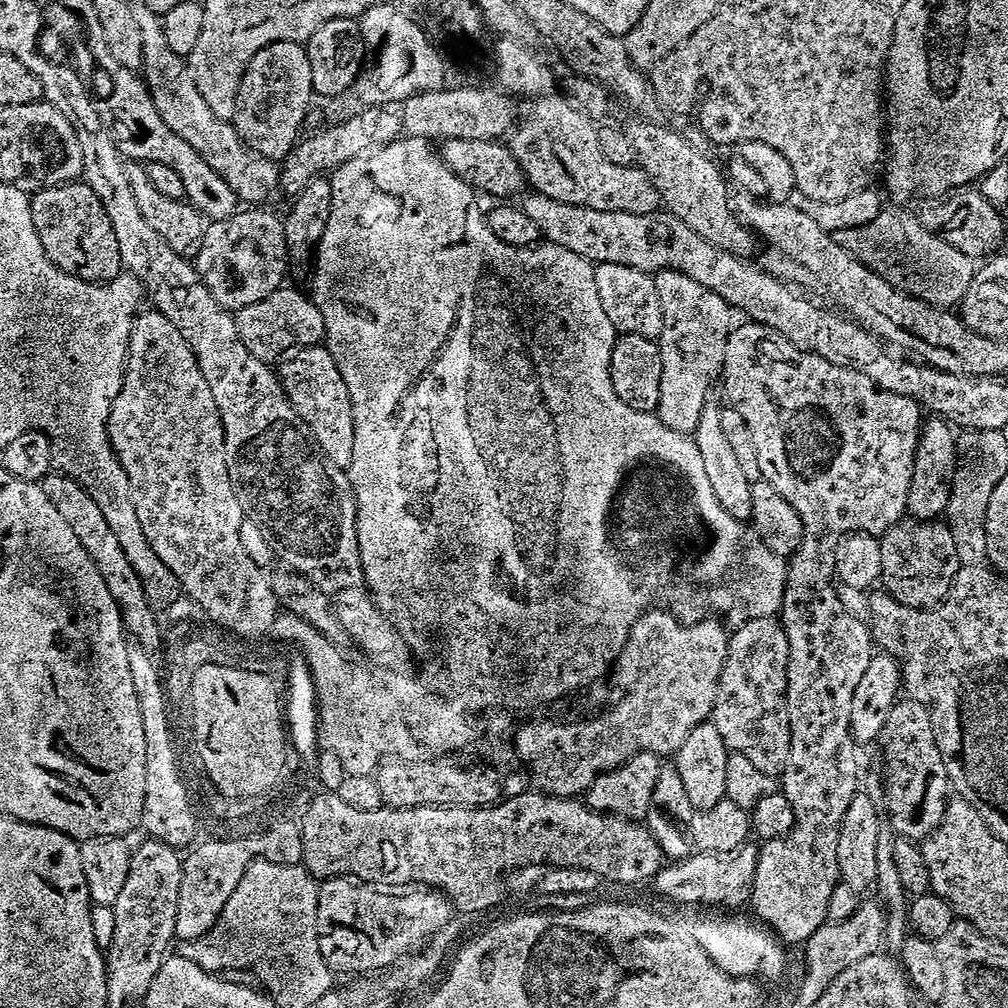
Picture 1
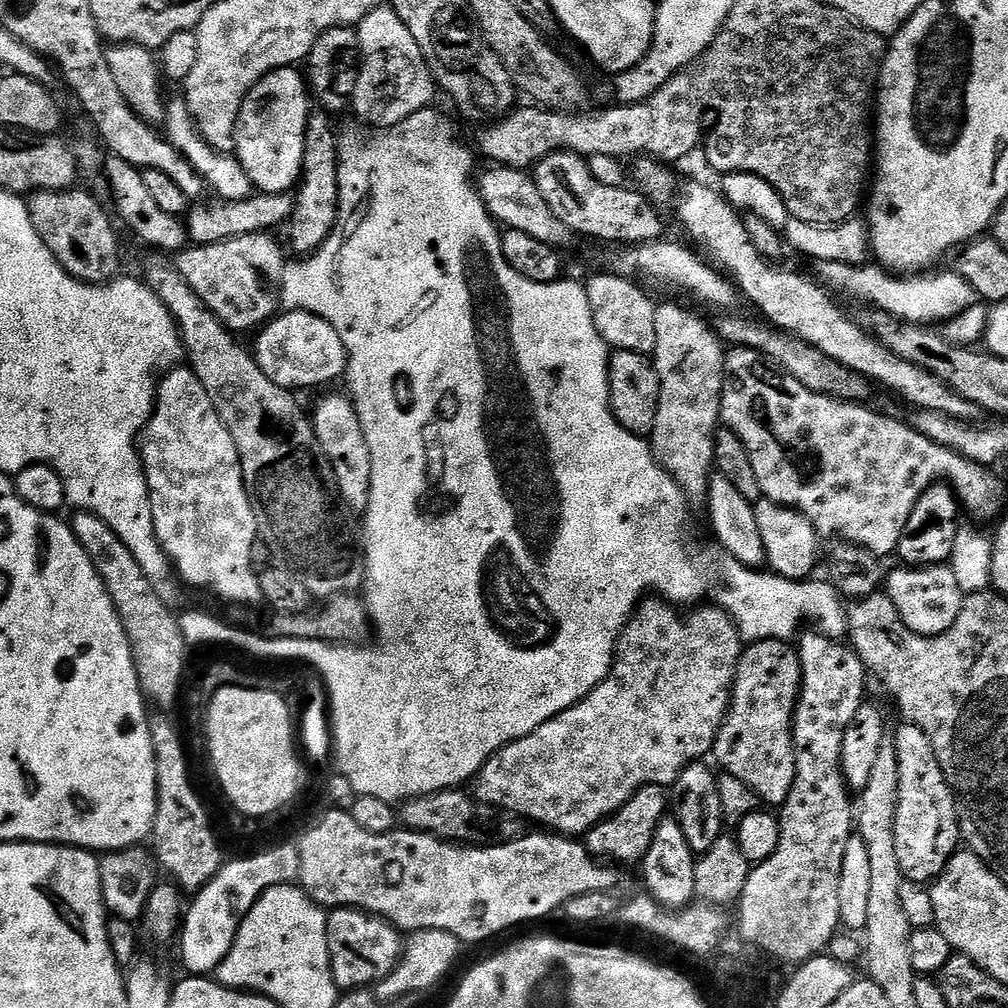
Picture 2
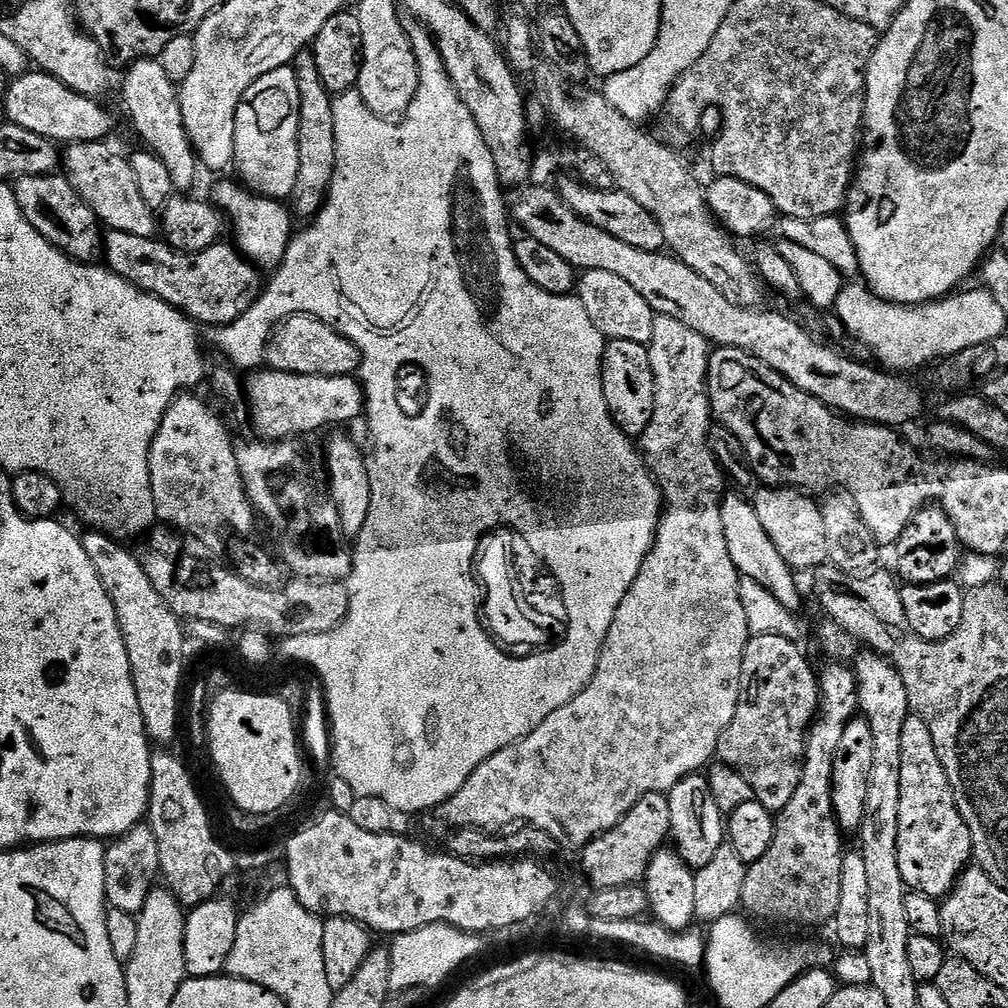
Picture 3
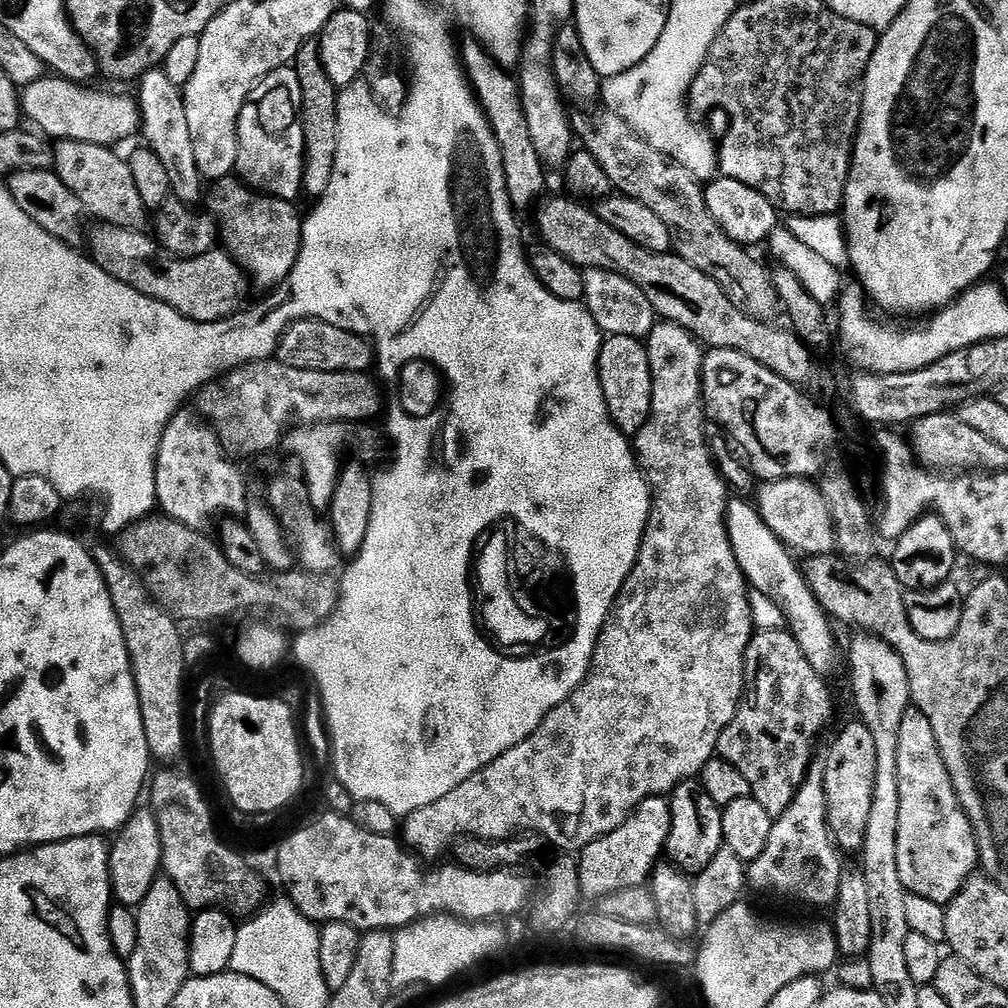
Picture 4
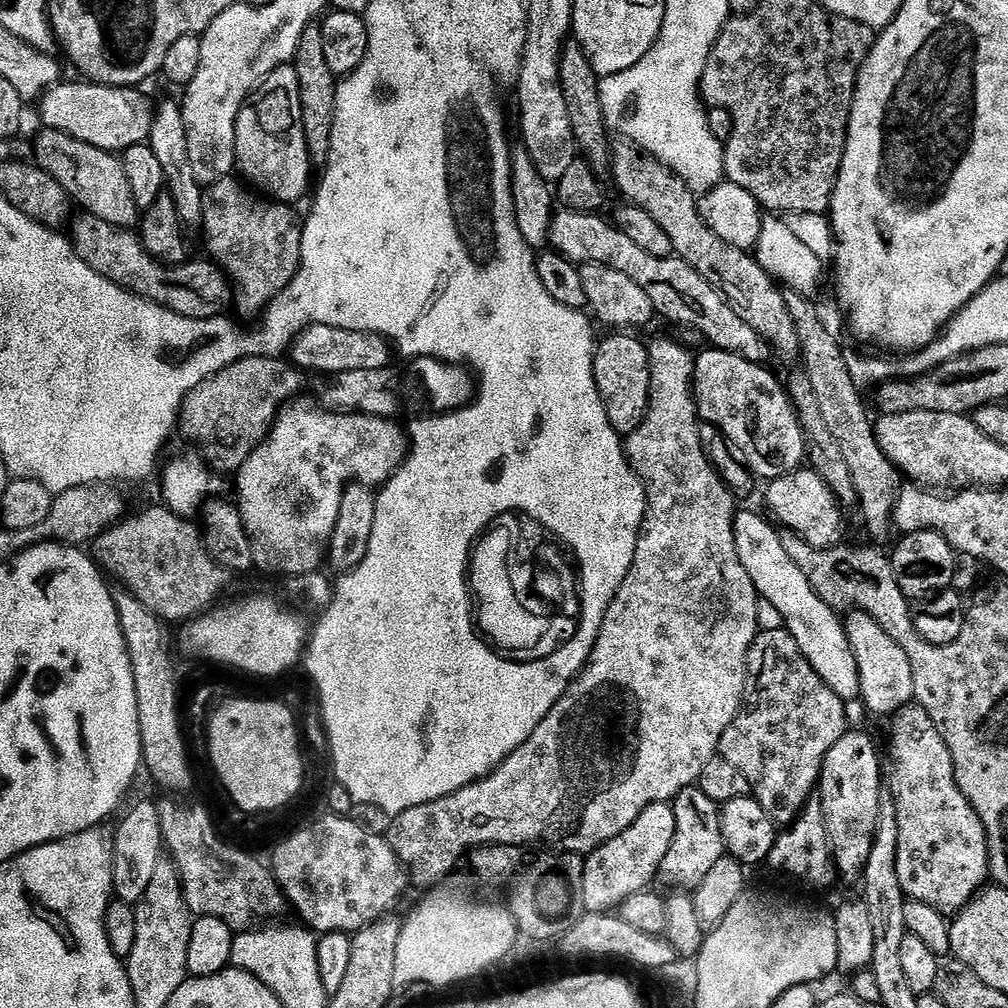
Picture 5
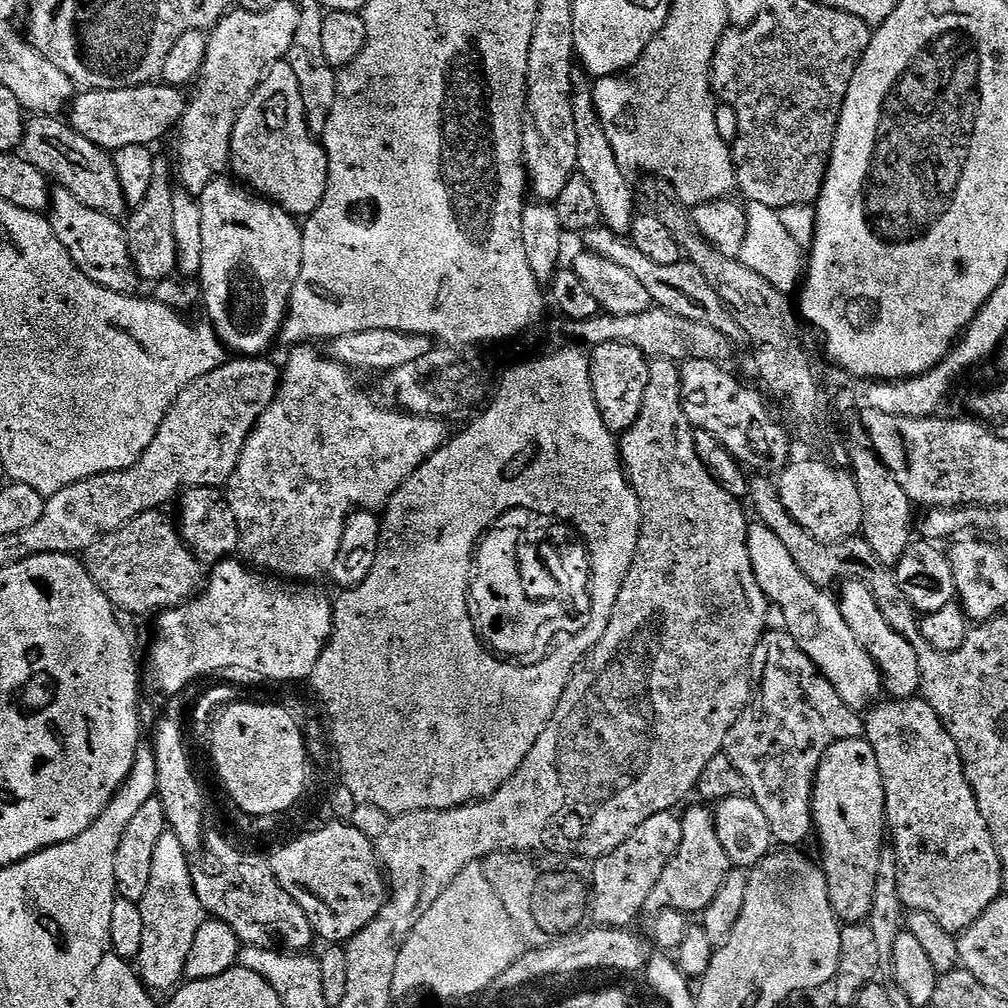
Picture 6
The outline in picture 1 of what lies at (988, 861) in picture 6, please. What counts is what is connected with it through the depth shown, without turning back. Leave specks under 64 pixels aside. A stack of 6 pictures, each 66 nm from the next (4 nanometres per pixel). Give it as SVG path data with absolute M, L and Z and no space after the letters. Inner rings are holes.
M924 718L906 721L888 748L886 816L887 819L888 816L892 819L891 827L901 837L913 842L923 842L944 823L944 816L948 813L948 805L953 796L954 781L936 741L936 729Z

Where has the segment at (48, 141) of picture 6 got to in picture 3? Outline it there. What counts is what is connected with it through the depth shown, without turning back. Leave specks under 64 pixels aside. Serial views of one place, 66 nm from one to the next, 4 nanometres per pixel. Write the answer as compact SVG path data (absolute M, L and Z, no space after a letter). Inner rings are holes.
M93 142L67 145L62 152L62 172L70 186L94 210L96 219L105 229L122 234L138 234L138 238L153 238L158 232L157 213L146 206L138 190L134 170L130 170L127 159L107 148L107 143Z

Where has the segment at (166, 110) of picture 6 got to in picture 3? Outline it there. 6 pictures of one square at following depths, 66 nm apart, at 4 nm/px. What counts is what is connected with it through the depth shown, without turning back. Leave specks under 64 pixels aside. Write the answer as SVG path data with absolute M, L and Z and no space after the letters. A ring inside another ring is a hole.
M31 71L13 79L8 88L8 116L13 124L22 126L34 134L53 142L90 144L103 141L112 132L112 116L91 96L83 96L70 90L58 78L47 72Z

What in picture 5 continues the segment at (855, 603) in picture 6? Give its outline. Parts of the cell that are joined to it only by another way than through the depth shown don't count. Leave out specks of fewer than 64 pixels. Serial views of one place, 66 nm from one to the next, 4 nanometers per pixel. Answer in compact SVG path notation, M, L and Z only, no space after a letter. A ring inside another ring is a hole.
M849 611L842 621L846 638L857 659L859 697L874 715L891 718L899 708L907 708L913 703L916 695L914 670L910 670L910 658L906 658L906 650L902 650L902 646L898 646L898 642L894 642L894 638L890 638L890 634L886 634L886 630L882 630L882 626L878 626L868 612Z

